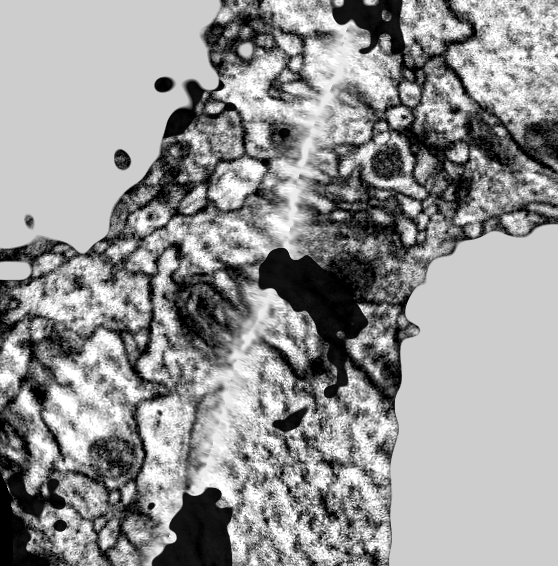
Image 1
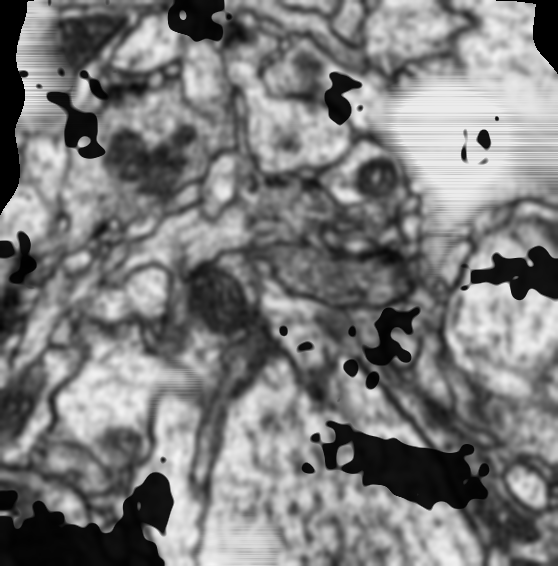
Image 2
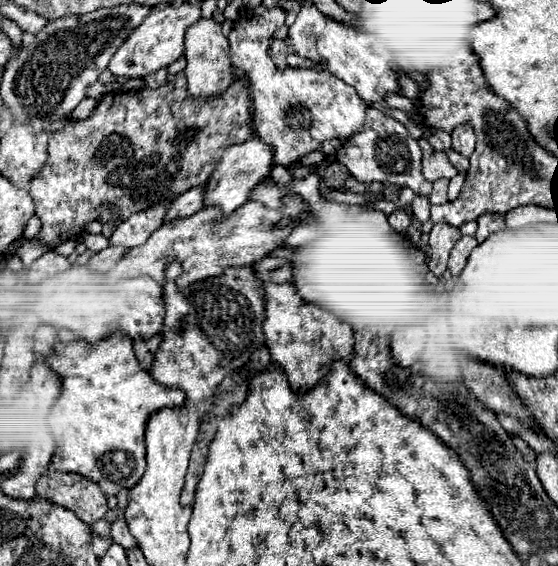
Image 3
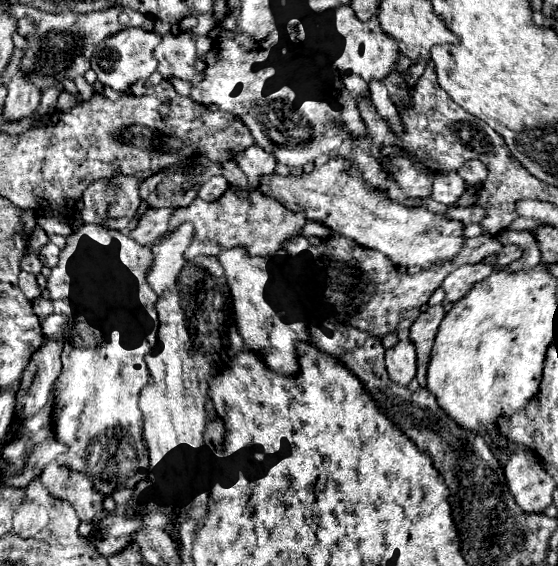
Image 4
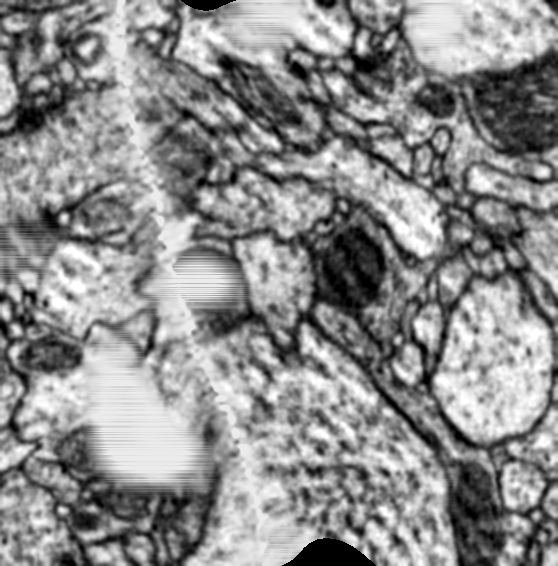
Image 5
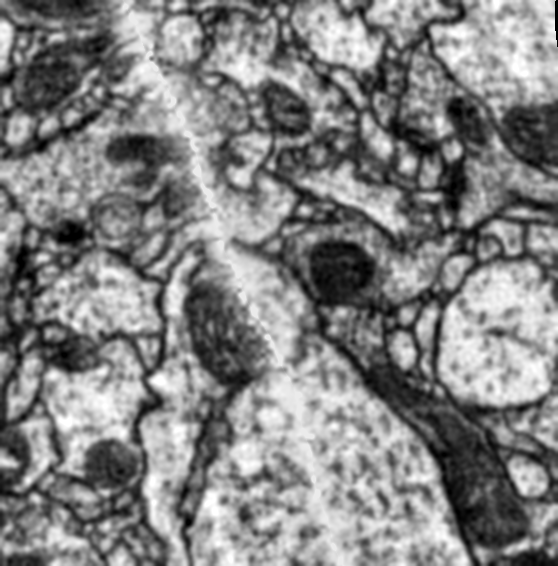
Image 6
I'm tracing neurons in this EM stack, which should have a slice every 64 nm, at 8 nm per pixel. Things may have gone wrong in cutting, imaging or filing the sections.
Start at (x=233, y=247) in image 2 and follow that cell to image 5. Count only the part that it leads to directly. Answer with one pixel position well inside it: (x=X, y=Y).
(x=288, y=208)

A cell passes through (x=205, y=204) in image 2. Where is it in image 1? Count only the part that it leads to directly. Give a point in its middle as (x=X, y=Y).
(x=235, y=180)

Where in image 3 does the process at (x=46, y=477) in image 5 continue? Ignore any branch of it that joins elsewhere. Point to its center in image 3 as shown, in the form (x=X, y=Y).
(x=72, y=491)

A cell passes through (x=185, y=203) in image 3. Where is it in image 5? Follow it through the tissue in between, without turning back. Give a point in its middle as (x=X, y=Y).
(x=221, y=173)

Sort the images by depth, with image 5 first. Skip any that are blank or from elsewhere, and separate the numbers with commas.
5, 4, 6, 1, 3, 2

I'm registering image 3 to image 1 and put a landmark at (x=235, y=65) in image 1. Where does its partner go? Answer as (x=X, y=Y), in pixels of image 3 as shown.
(x=243, y=26)

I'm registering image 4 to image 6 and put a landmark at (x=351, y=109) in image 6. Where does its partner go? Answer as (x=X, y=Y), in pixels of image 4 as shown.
(x=362, y=129)

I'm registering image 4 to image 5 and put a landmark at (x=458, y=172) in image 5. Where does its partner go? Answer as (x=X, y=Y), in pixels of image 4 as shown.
(x=498, y=201)

